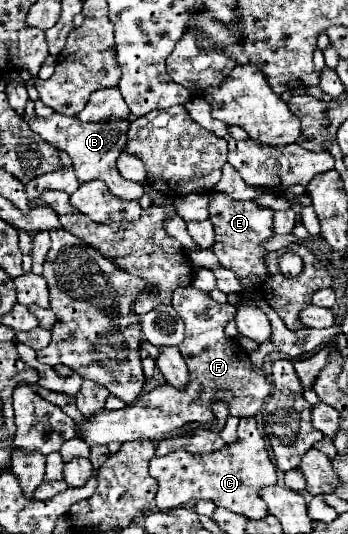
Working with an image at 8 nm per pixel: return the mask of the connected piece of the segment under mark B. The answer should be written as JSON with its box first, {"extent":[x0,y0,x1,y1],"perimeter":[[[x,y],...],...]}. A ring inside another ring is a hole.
{"extent":[24,114,144,200],"perimeter":[[[52,114],[48,118],[28,118],[24,116],[24,122],[28,122],[30,130],[34,130],[44,142],[52,144],[58,150],[64,150],[72,162],[74,162],[74,170],[76,170],[76,178],[80,182],[88,182],[88,180],[104,180],[106,186],[110,188],[110,192],[116,198],[124,198],[124,200],[138,200],[144,194],[144,186],[128,182],[120,176],[118,168],[116,168],[116,158],[118,154],[124,152],[124,146],[128,142],[128,126],[130,126],[130,118],[110,118],[104,122],[80,122],[76,116],[64,116],[64,114]]]}

